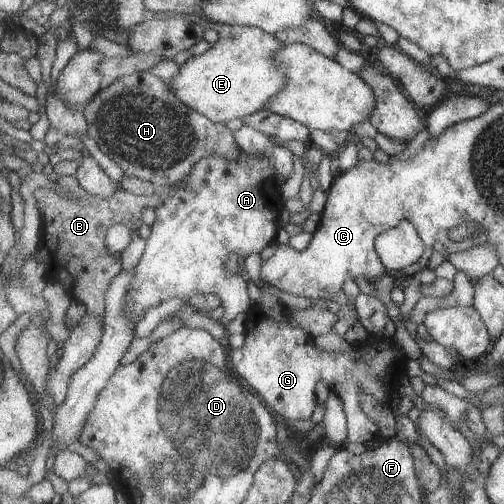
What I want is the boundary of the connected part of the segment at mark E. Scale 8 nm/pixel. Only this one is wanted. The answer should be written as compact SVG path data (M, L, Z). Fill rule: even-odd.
M209 24L219 30L219 39L202 55L191 57L181 65L179 74L168 83L175 96L209 120L225 123L233 118L245 118L267 106L289 84L289 76L283 74L275 62L275 54L283 48L278 36L253 26Z

